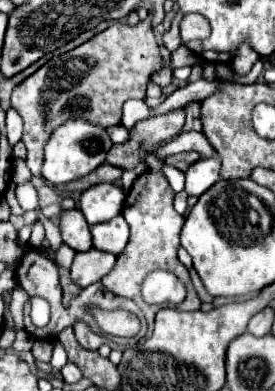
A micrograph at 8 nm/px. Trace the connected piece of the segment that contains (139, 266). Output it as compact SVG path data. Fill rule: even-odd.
M148 170L136 178L130 194L126 196L126 204L124 204L124 212L122 212L122 216L126 218L126 222L130 226L130 240L128 240L126 248L118 254L114 270L110 270L110 274L106 274L106 278L102 278L102 284L106 290L114 292L118 296L126 296L140 306L148 326L146 339L153 333L156 306L142 302L140 284L146 278L146 274L150 274L152 270L166 268L166 270L174 272L186 284L186 288L188 288L186 310L200 310L200 306L202 306L202 302L192 286L188 268L184 268L176 256L176 250L180 246L180 230L184 226L184 218L174 210L172 200L174 200L174 190L170 188L170 184L164 180L164 176L160 172Z

